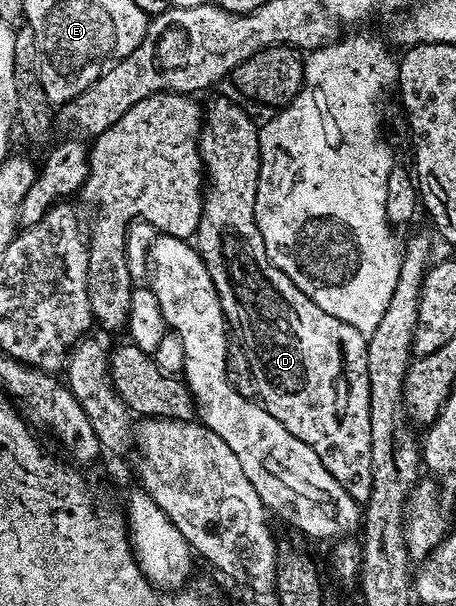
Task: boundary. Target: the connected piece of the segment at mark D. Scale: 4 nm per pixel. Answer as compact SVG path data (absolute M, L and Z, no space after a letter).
M219 96L216 100L211 100L205 104L203 114L203 128L199 131L199 153L203 155L203 167L205 169L205 191L203 193L203 209L201 210L201 222L199 229L193 237L194 243L199 249L209 274L213 278L213 286L219 295L219 301L223 307L223 316L228 325L239 335L238 343L246 349L249 358L249 366L252 367L253 374L257 378L259 387L258 399L289 434L301 438L321 458L325 470L345 486L345 490L355 500L366 502L371 496L371 399L369 398L369 362L367 361L367 336L357 331L349 322L341 322L341 318L333 318L333 314L325 314L317 302L313 302L304 292L297 290L297 286L291 281L283 271L269 258L265 248L265 242L261 238L261 230L257 226L255 217L255 203L257 202L257 182L261 174L261 153L259 152L259 128L251 121L251 116L239 104L234 104L231 100Z

